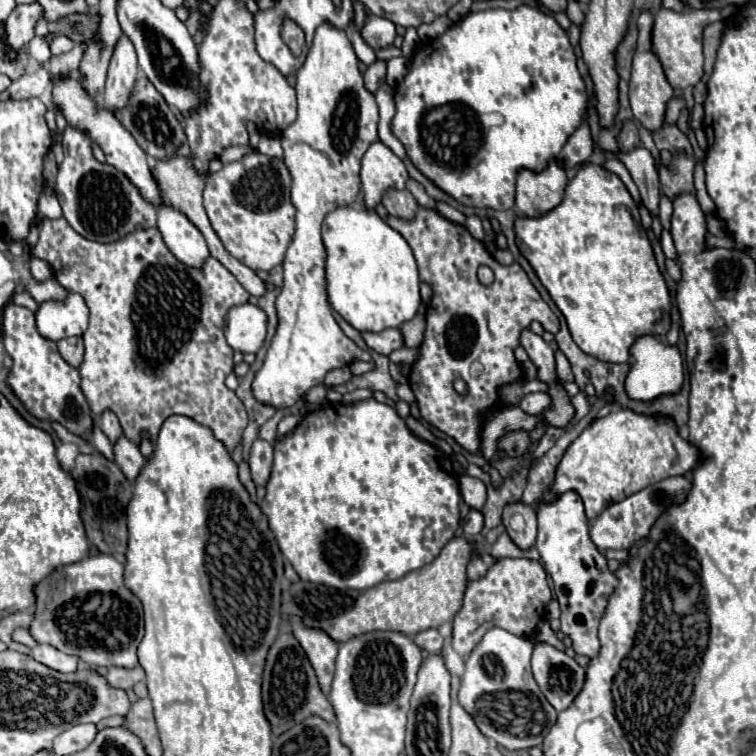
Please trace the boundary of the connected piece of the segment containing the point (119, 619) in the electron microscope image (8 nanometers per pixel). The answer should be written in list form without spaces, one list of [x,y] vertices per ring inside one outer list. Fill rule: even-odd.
[[[93,555],[57,569],[35,589],[35,621],[31,635],[63,653],[77,655],[93,667],[137,667],[137,647],[143,639],[141,601],[123,583],[123,565],[113,555]]]

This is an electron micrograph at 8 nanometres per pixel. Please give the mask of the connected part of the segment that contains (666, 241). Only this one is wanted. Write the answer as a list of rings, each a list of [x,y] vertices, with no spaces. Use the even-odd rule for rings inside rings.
[[[663,229],[661,233],[661,247],[663,247],[663,253],[667,259],[677,259],[677,253],[675,253],[675,245],[673,245],[673,239],[671,239],[671,233]]]

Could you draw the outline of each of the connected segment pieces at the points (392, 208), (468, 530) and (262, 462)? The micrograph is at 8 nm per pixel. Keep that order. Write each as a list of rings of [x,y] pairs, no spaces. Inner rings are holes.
[[[387,189],[383,195],[383,205],[389,211],[389,215],[399,217],[399,219],[413,219],[417,213],[417,201],[407,189]]]
[[[471,509],[471,511],[469,511],[469,517],[467,517],[465,525],[463,525],[465,535],[477,537],[477,535],[481,533],[481,529],[483,529],[483,513],[477,511],[477,509]]]
[[[257,439],[251,447],[251,457],[249,457],[251,475],[253,475],[253,481],[257,487],[261,487],[269,481],[271,463],[273,463],[273,445],[263,439]]]

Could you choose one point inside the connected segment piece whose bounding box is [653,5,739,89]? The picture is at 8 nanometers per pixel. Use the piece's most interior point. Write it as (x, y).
(677, 37)

